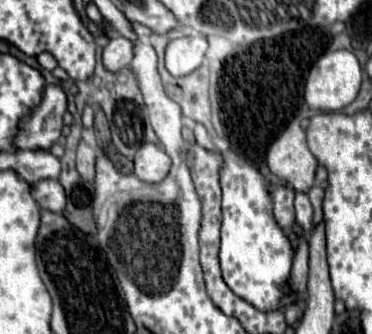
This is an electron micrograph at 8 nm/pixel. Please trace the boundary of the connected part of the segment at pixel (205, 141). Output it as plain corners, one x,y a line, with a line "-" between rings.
196,123
196,125
194,125
194,137
196,137
196,141
198,141
202,147
206,147
206,149
210,149
210,151
216,151
214,145
212,145
212,141
210,141
210,137
208,137
208,131
206,131
206,127
204,127
202,123

